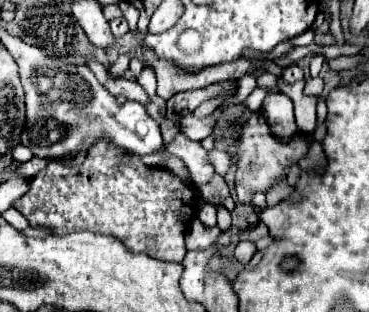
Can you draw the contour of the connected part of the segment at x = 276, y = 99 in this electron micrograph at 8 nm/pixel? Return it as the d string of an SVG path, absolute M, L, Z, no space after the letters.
M267 94L263 108L261 108L273 136L279 140L291 140L295 134L299 134L295 126L295 116L293 116L293 102L285 94Z

